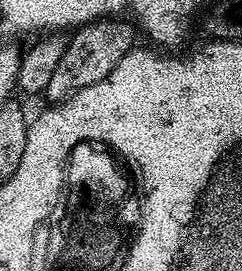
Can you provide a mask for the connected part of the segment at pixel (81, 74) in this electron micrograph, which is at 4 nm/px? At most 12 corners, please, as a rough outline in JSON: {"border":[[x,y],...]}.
{"border":[[89,22],[68,38],[49,103],[98,84],[134,46],[133,23]]}

